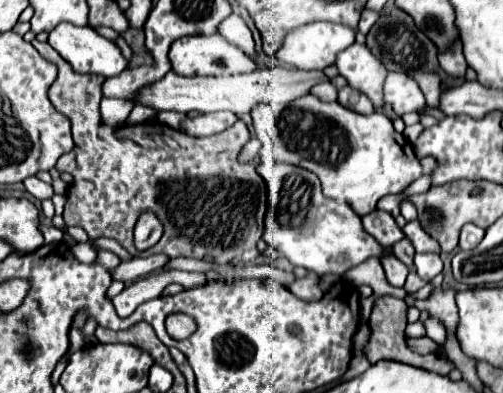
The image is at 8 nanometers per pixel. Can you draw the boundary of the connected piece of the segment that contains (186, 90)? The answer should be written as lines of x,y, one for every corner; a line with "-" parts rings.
257,69
255,73
245,73
239,77
175,77
175,73
167,73
163,81
157,81
139,97
137,103
151,105
157,111
199,111
199,113
213,113
213,111
231,111
235,115
247,115
253,111
255,105
273,105
273,107
287,107
295,99
309,95
311,87
317,83
329,81
323,71
299,71
299,69

